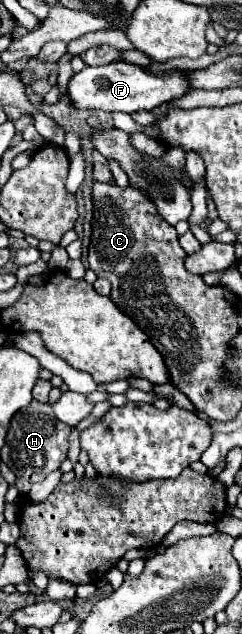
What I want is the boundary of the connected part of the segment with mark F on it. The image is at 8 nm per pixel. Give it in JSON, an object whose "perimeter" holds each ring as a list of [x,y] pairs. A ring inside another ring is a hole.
{"perimeter":[[[113,62],[97,68],[83,68],[73,74],[67,84],[67,96],[73,108],[79,110],[105,110],[105,112],[137,112],[137,110],[153,110],[177,96],[183,96],[189,90],[187,72],[167,72],[167,74],[151,74],[143,66],[135,66],[129,62]]]}

